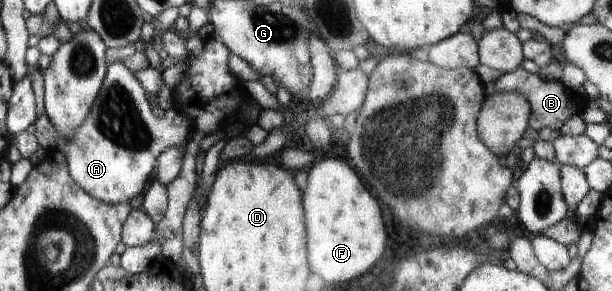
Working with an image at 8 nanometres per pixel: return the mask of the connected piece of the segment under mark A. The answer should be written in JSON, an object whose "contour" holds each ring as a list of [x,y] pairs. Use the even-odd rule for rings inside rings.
{"contour":[[[119,62],[109,63],[101,89],[89,110],[87,119],[76,129],[68,140],[63,140],[58,147],[64,153],[66,164],[73,181],[81,186],[97,201],[117,205],[130,202],[133,197],[143,193],[147,181],[153,177],[156,159],[165,149],[173,146],[185,146],[191,136],[191,129],[186,119],[173,107],[156,116],[151,112],[148,95],[139,80]]]}

